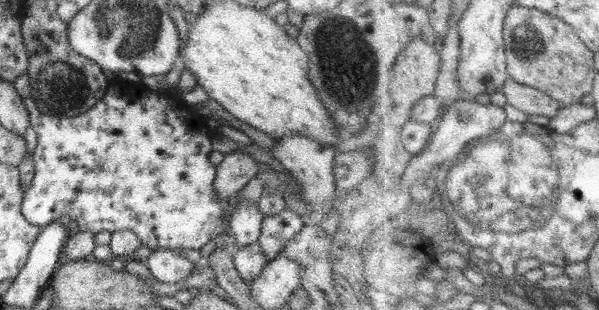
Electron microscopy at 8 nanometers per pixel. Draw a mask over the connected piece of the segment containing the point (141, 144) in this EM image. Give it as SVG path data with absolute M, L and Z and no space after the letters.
M119 76L110 79L108 91L90 111L81 113L76 117L60 117L56 114L42 113L36 102L27 96L24 99L24 105L28 110L30 123L37 134L37 147L33 153L33 165L35 167L34 178L31 184L23 193L24 201L22 202L21 213L29 223L38 226L46 226L52 222L60 220L61 216L69 216L72 221L76 221L80 232L91 232L94 234L100 231L131 230L141 238L141 247L147 246L151 249L201 249L211 239L214 239L219 232L227 230L227 219L224 217L228 211L229 199L219 199L215 193L213 182L216 176L216 165L209 160L213 152L211 139L215 132L207 126L207 119L201 117L193 111L189 105L180 99L179 96L171 96L165 92L154 91L141 82L129 83L123 81Z

